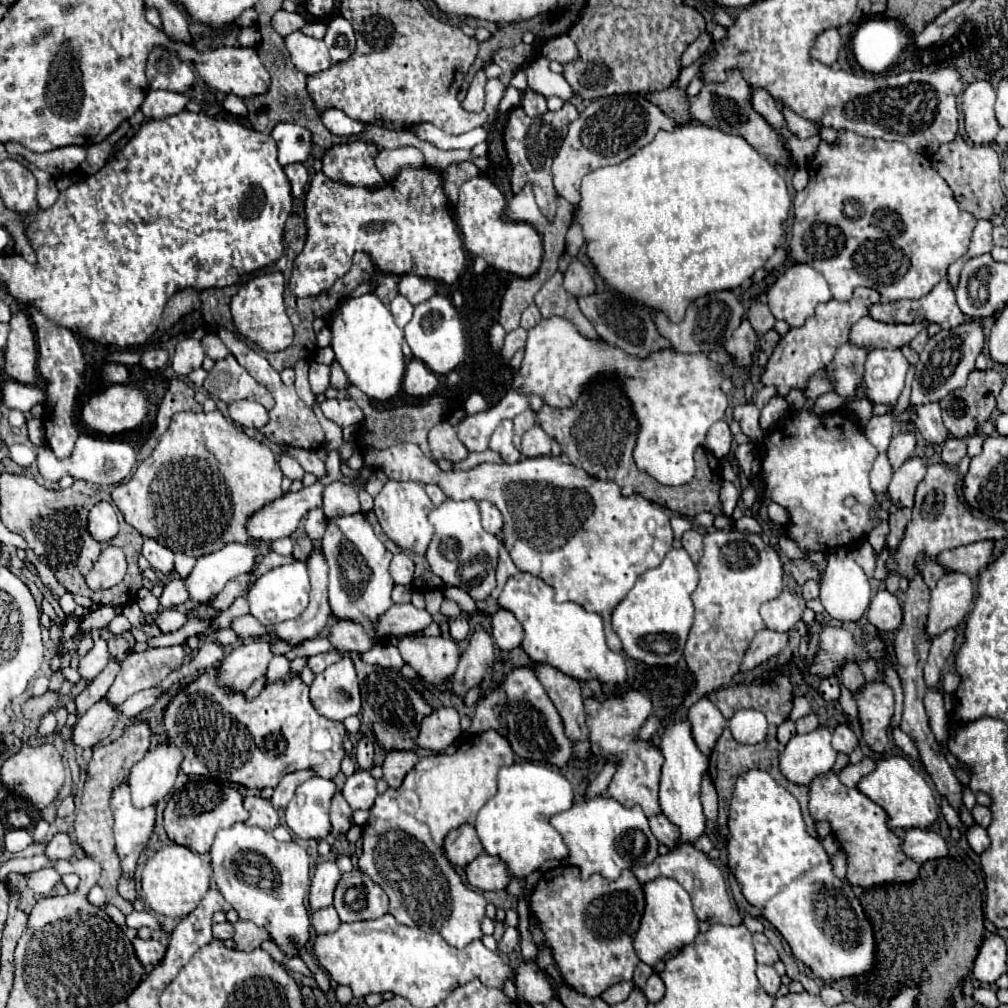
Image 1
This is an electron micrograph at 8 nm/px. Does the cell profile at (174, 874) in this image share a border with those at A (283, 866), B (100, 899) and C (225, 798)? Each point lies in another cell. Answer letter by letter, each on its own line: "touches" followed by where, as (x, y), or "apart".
A: touches (211, 868)
B: apart
C: touches (189, 848)

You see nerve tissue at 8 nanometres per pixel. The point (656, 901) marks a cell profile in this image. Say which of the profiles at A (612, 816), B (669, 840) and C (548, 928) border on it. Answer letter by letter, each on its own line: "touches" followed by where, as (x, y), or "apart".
A: apart
B: apart
C: touches (639, 924)

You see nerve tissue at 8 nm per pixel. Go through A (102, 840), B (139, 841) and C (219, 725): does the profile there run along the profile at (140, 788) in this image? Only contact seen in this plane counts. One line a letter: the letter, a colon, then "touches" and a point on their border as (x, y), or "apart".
A: touches (135, 764)
B: touches (133, 804)
C: touches (179, 749)

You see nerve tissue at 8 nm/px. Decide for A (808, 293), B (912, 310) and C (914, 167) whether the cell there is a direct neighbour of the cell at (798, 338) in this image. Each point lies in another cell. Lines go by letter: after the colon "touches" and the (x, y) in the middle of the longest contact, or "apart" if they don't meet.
A: touches (812, 315)
B: touches (870, 305)
C: touches (854, 291)

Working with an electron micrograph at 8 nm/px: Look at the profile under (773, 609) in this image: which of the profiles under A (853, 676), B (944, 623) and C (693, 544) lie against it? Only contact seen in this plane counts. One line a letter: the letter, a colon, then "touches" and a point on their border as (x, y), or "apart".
A: apart
B: apart
C: apart

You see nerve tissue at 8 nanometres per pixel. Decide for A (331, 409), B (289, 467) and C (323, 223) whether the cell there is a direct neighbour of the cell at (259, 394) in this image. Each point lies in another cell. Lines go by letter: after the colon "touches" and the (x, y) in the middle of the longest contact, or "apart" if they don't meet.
A: apart
B: apart
C: apart

